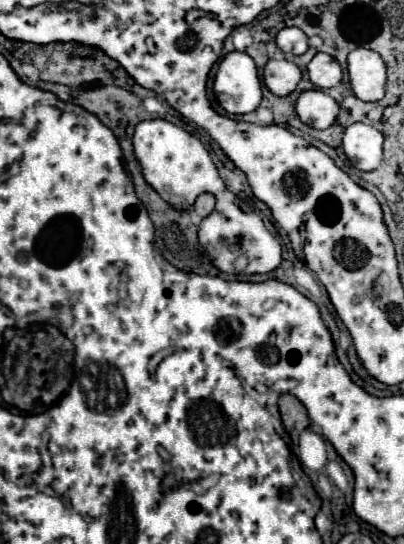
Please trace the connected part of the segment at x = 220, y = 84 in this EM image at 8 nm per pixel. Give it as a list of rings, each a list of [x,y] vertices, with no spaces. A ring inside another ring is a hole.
[[[240,51],[228,53],[220,61],[214,79],[214,93],[220,107],[230,115],[254,111],[262,101],[262,83],[252,57]]]

